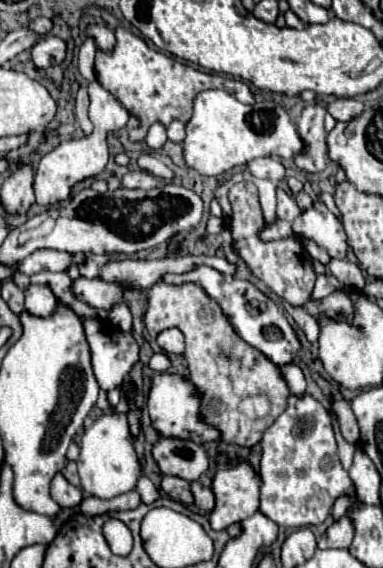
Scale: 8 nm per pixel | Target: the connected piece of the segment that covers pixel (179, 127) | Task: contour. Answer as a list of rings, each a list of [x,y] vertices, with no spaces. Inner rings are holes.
[[[174,121],[174,123],[168,127],[168,139],[174,141],[174,143],[182,143],[184,137],[186,137],[184,123],[182,123],[182,121]]]

